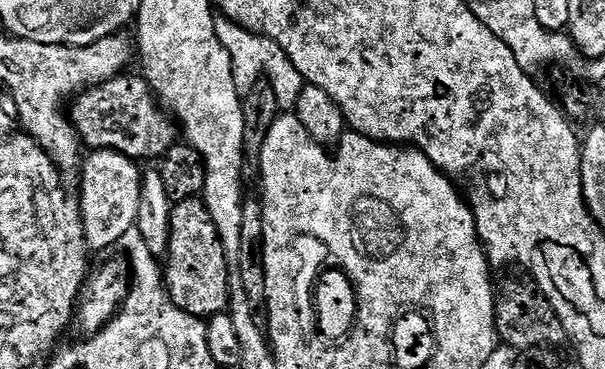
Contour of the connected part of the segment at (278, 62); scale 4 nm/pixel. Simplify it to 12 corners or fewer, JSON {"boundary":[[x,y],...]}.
{"boundary":[[221,16],[230,54],[243,98],[265,76],[279,107],[295,109],[306,82],[280,46]]}

